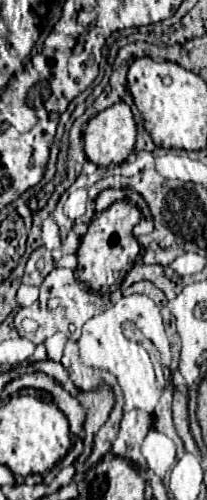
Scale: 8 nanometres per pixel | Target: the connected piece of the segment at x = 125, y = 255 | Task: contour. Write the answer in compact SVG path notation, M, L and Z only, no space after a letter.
M127 200L113 202L105 212L91 220L89 230L85 236L81 236L81 244L77 248L77 278L87 288L99 292L101 288L117 288L123 282L127 270L133 266L135 256L139 254L139 244L133 236L133 226L139 224L139 220L139 208Z

